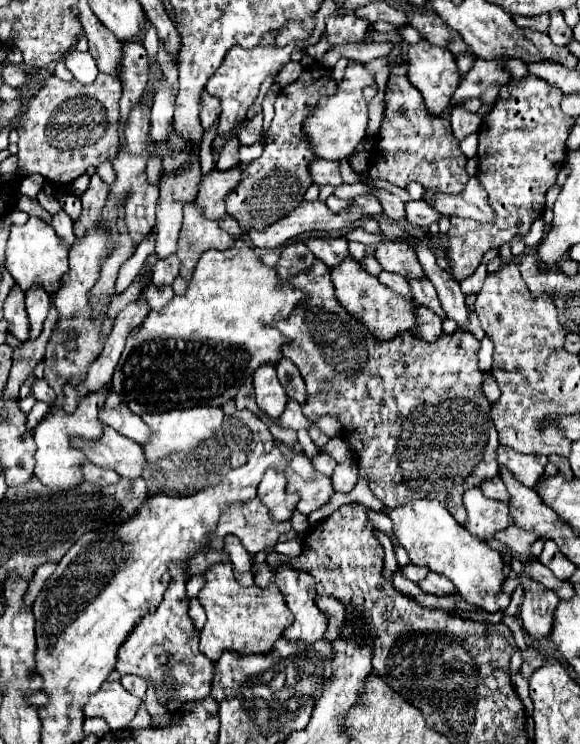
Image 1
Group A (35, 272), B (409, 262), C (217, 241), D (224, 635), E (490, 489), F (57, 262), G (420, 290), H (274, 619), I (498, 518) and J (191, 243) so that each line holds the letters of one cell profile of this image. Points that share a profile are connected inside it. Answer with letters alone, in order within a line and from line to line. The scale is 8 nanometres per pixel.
A F
B
C J
D H
E
G
I

